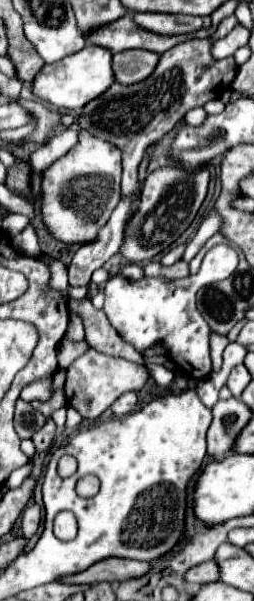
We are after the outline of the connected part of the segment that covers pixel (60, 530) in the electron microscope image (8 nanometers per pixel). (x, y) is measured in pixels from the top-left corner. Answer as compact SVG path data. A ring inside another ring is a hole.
M61 511L61 513L55 517L53 531L55 531L55 535L62 541L74 539L78 531L75 515L73 515L71 511Z

